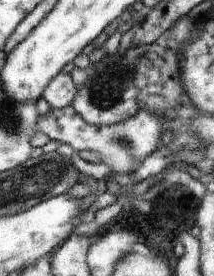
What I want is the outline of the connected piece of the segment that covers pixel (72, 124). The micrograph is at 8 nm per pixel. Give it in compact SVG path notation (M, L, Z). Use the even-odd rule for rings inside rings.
M72 104L66 108L60 108L60 110L52 108L38 121L38 132L48 136L49 140L58 140L61 144L68 144L74 151L92 150L98 154L102 164L110 166L111 172L118 172L126 177L133 174L145 158L158 150L163 131L165 128L162 126L162 122L146 108L139 108L132 118L118 122L114 126L86 124L85 119L74 110Z

